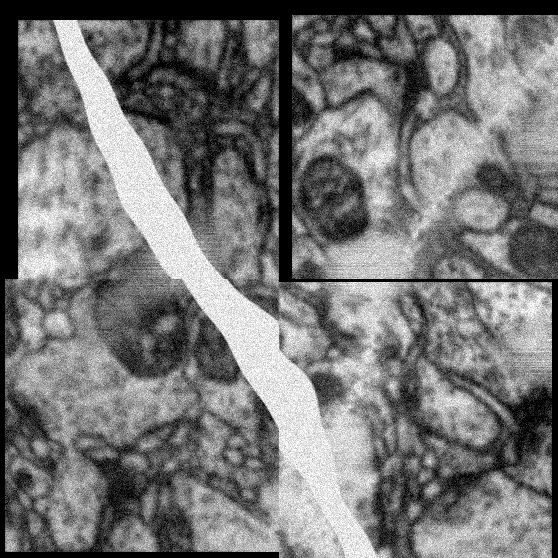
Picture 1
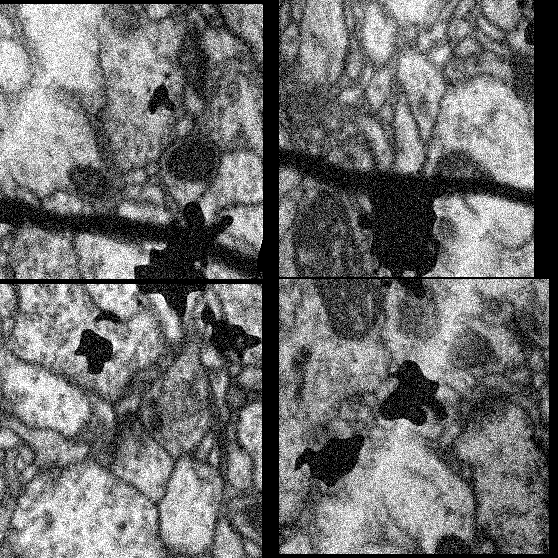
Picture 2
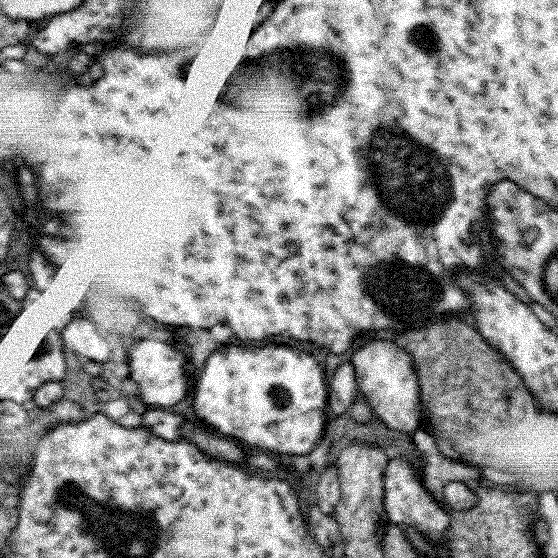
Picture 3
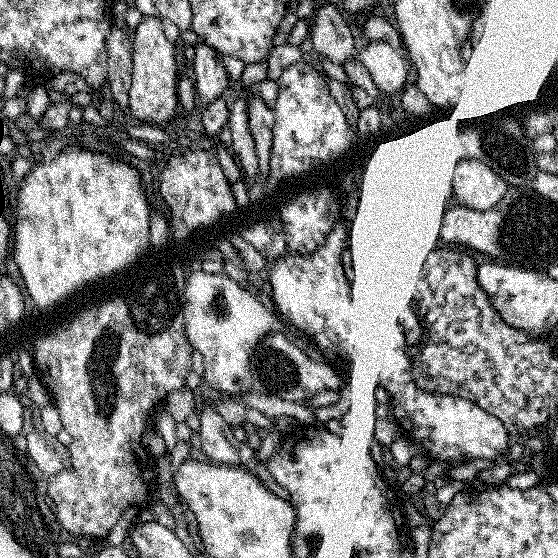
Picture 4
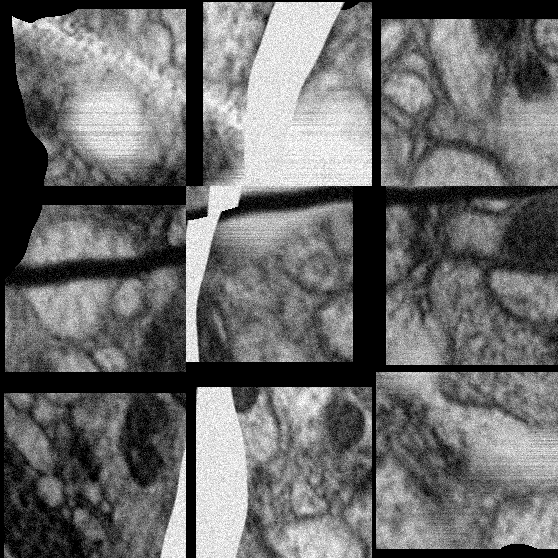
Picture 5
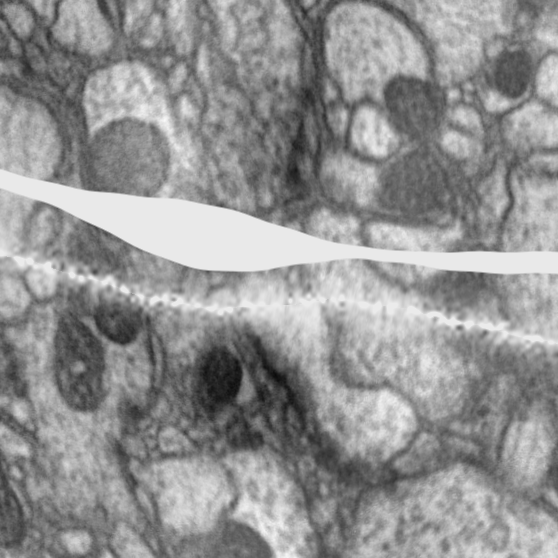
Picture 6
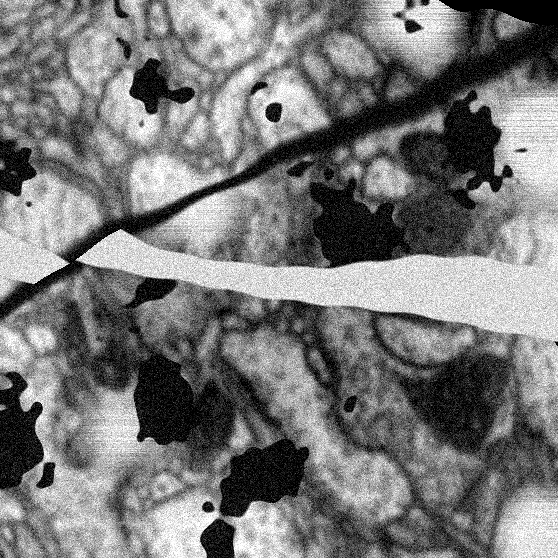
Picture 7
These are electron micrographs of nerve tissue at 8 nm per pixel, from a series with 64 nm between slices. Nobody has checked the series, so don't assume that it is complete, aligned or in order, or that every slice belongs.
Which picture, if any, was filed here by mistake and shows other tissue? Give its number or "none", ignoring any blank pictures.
3

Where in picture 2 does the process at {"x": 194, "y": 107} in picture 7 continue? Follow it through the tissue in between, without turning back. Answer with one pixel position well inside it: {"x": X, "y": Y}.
{"x": 380, "y": 33}

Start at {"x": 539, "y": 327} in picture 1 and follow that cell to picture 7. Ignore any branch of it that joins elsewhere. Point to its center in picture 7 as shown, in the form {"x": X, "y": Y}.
{"x": 416, "y": 342}

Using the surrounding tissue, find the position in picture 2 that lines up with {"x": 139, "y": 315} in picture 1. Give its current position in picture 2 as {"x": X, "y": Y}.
{"x": 327, "y": 266}

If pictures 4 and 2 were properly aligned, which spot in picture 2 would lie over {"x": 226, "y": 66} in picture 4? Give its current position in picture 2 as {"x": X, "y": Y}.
{"x": 397, "y": 39}

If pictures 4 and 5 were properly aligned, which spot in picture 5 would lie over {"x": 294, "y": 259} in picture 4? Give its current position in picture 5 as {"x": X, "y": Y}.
{"x": 344, "y": 293}

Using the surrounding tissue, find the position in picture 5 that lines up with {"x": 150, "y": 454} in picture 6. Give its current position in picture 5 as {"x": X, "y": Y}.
{"x": 286, "y": 521}

